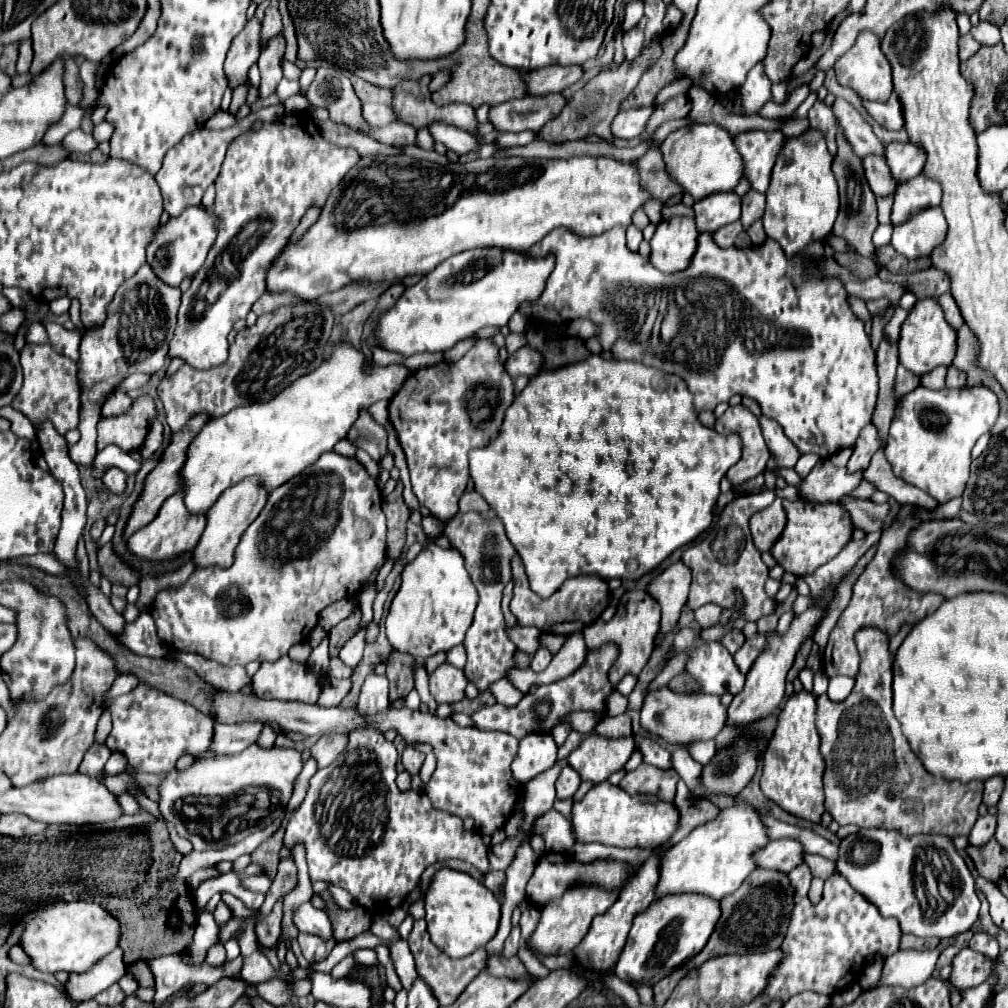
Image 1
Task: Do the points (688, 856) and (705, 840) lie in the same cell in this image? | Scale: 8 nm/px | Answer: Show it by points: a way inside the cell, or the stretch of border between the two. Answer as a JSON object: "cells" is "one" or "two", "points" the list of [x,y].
{"cells":"one","points":[[693,845]]}

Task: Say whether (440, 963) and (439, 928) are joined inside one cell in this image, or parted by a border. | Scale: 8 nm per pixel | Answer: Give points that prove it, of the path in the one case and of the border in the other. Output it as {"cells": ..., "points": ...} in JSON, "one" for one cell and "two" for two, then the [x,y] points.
{"cells":"two","points":[[425,919],[428,934],[434,946],[450,958],[465,958],[476,950],[485,948]]}

